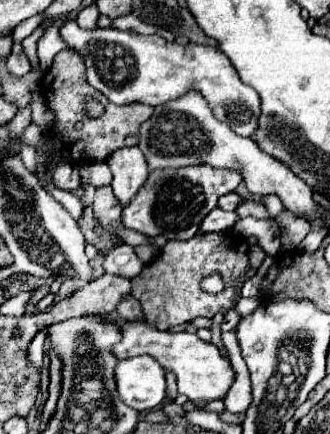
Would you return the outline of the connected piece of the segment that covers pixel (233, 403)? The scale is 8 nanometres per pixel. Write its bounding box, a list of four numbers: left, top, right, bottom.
[223,333,251,413]

